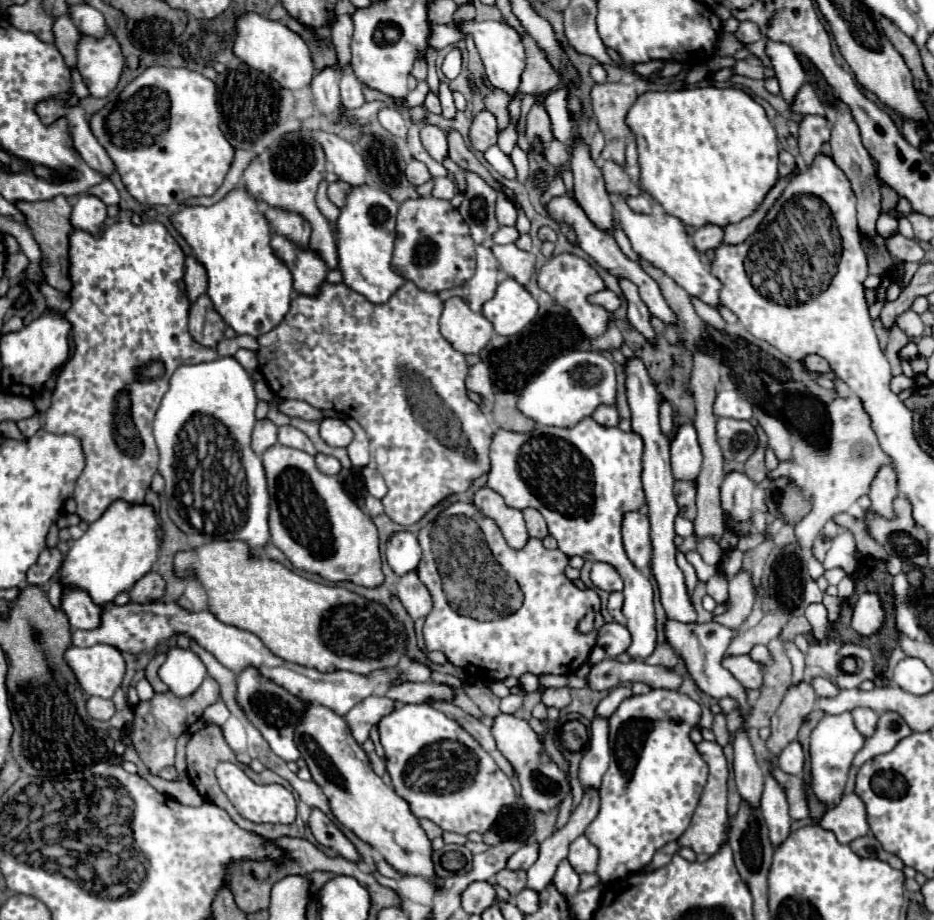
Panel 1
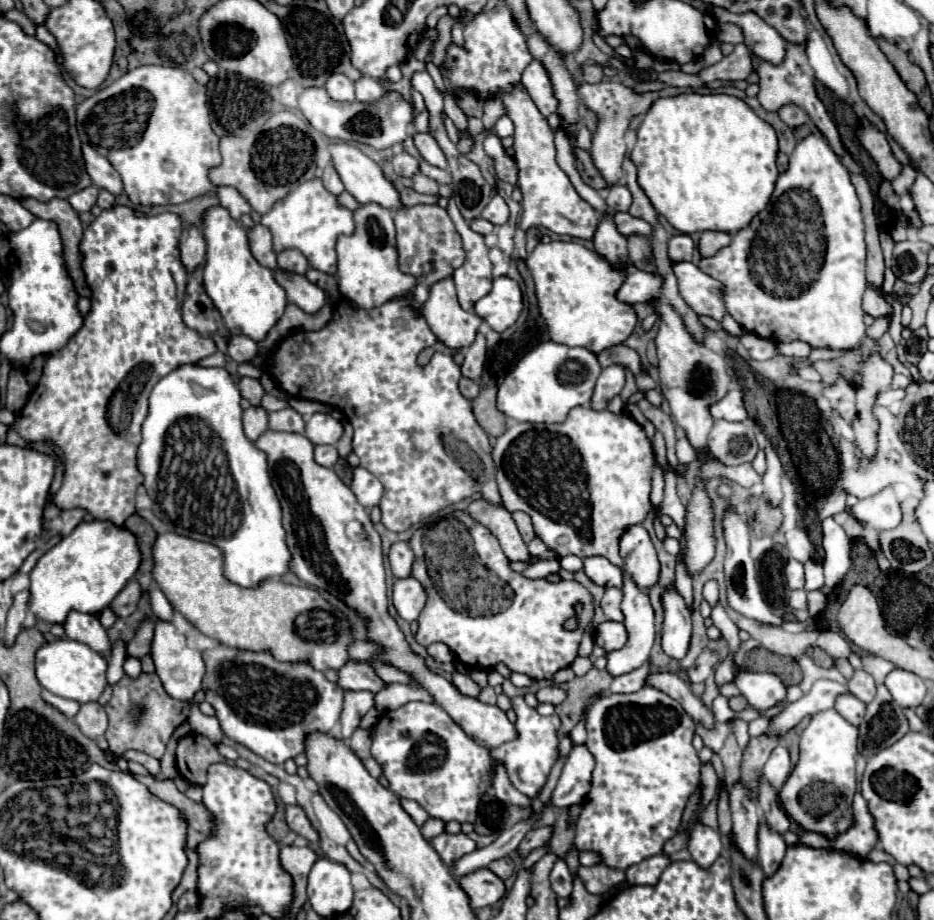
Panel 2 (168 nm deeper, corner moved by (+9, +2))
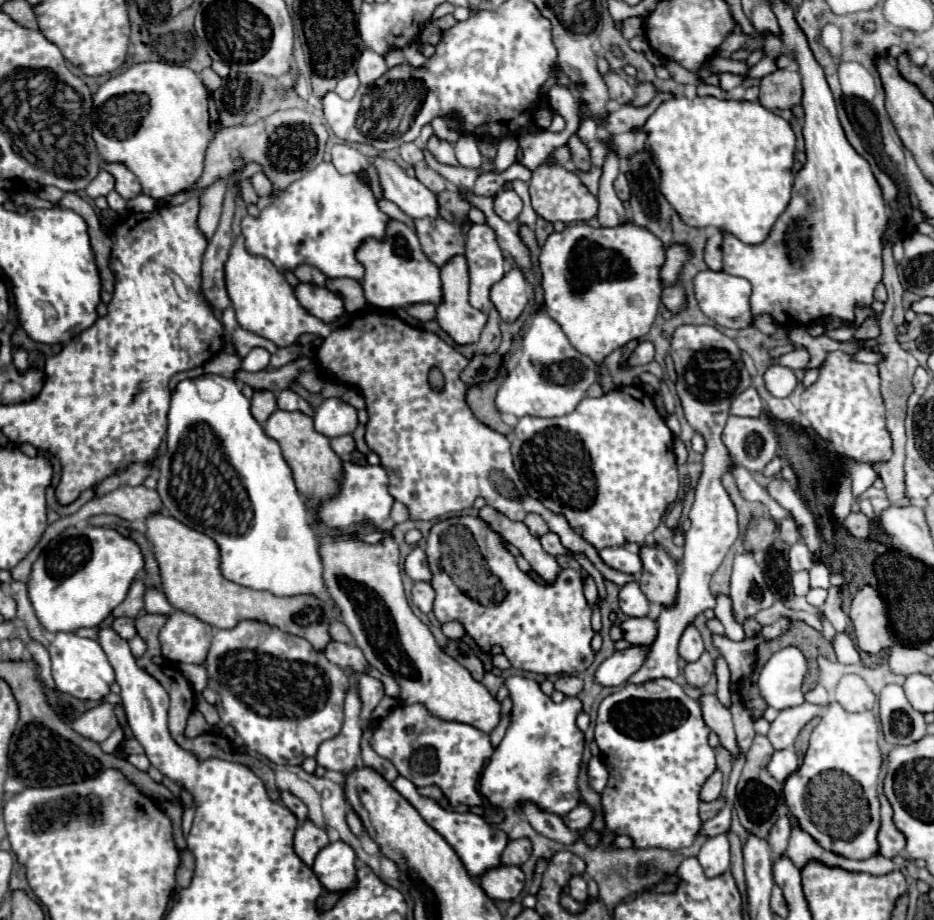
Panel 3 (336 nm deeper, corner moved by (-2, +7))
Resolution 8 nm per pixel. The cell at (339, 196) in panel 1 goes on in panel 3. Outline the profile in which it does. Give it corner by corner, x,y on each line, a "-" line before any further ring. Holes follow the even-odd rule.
334,145
332,147
332,163
342,173
362,173
368,169
368,157
350,145

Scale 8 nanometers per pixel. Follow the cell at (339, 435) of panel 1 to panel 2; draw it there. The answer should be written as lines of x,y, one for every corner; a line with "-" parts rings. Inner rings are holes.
317,412
307,420
305,436
313,444
337,444
337,440
343,434
343,426
339,420
335,420
331,414

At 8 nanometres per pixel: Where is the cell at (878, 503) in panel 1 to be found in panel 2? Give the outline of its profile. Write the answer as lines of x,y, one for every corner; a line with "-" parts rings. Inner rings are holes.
883,490
877,496
861,500
851,508
851,512
863,526
875,528
877,532
897,528
903,516
899,502
891,490

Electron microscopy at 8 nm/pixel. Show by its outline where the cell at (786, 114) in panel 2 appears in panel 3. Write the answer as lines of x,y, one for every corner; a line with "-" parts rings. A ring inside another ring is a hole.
794,67
776,69
760,83
760,103
766,109
792,109
802,103
802,93
800,73

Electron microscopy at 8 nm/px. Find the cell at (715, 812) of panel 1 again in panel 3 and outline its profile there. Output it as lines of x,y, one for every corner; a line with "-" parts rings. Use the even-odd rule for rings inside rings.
722,833
712,839
706,839
706,843
700,849
698,861
704,867
704,873
708,877
716,877
716,875
722,875
724,871
728,871
728,867
730,867
728,837

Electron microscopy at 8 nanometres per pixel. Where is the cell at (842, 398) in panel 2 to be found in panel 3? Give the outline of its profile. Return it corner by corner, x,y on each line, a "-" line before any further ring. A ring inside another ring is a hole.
834,351
828,355
828,359
820,367
820,375
814,385
810,385
800,399
800,411
810,421
812,429
826,441
832,443
832,447
840,455
850,455
856,461
886,461
890,457
890,435
886,431
884,423
884,403
880,397
880,377
876,365
864,365
852,361
850,355
842,351

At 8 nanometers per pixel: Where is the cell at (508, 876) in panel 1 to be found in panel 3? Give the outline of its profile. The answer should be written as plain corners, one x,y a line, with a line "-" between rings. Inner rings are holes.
516,839
516,841
510,841
506,845
506,849
502,851
502,863
504,865
522,865
528,861
532,853
532,845
528,839

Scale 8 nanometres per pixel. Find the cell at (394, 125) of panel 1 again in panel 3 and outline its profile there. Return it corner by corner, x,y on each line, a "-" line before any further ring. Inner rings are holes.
366,49
362,53
362,57
360,57
360,63
358,63
358,77
360,77
362,85
374,83
384,73
388,73
388,67
384,63
384,57
382,55
376,55
370,49

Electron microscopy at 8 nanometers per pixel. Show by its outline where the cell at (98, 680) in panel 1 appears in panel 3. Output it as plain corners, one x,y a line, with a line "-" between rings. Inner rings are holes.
56,633
54,641
48,647
48,653
52,659
54,683
62,693
70,693
72,697
90,701
100,701
108,695
110,685
114,683
114,669
108,663
108,657
98,641
78,637
76,633

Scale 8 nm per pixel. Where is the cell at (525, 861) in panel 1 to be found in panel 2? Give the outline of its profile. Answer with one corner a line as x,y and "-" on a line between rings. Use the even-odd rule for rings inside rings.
541,826
541,828
533,828
533,830
529,830
527,832
527,836
525,836
525,840
519,844
519,852
523,854
523,856
527,856
533,848
539,848
539,846
545,846
547,842
549,842
549,838
553,836
553,826

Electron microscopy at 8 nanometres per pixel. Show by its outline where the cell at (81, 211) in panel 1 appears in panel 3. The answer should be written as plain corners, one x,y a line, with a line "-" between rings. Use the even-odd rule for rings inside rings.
100,171
98,177
86,187
86,195
90,199
96,199
96,197
102,197
102,195
108,195
112,189
114,189
114,177
106,171

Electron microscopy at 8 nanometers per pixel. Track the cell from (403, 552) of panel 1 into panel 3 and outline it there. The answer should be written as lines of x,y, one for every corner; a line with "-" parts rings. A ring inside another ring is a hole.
414,547
406,557
406,573
412,581
430,581
430,569
426,563
426,555
420,547

